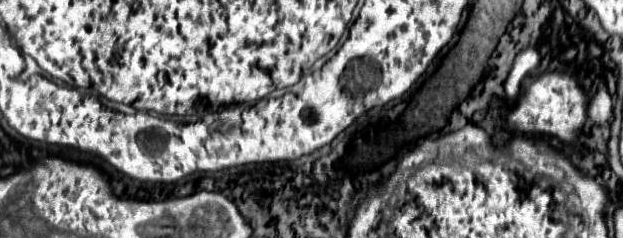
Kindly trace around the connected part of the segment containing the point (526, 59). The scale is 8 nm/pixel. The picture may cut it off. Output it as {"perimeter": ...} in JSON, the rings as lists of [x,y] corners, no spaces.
{"perimeter":[[[526,48],[518,54],[508,78],[506,78],[506,96],[508,100],[516,100],[518,98],[518,88],[522,84],[522,80],[540,64],[540,54],[534,48]]]}

